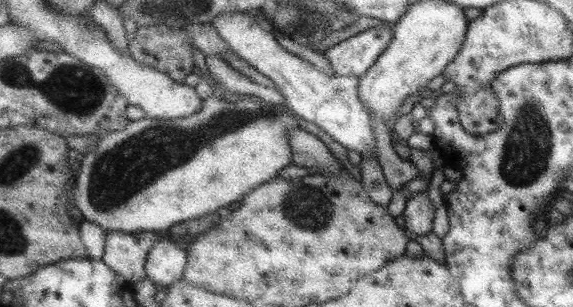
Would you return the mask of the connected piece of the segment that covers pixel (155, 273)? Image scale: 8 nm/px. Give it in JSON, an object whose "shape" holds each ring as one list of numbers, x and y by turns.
{"shape":[[168,236,162,237,147,255,146,277,163,286,181,280,188,261,187,252,177,248]]}

